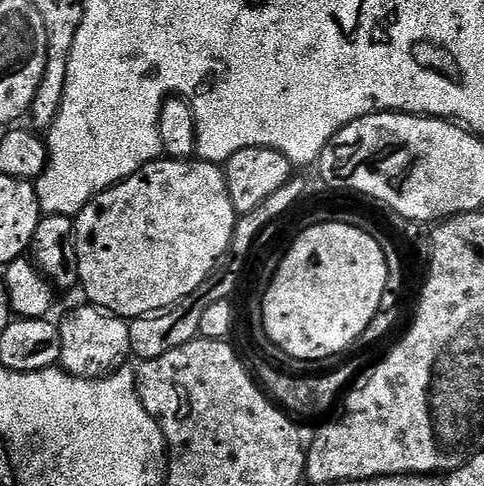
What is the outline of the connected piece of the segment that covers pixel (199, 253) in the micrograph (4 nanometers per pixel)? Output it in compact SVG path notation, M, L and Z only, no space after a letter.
M159 158L150 164L144 165L138 172L132 173L126 180L114 184L106 192L88 201L84 210L78 213L74 220L74 241L76 242L76 254L78 255L78 284L86 291L86 296L91 305L102 309L103 312L112 312L123 318L136 316L152 316L156 312L165 312L167 308L174 307L184 298L188 298L213 274L217 264L222 263L222 255L230 249L230 243L234 237L236 213L232 206L232 198L228 192L228 182L225 171L217 163L210 163L199 158L189 160L171 160Z

